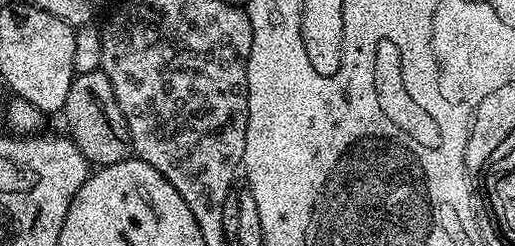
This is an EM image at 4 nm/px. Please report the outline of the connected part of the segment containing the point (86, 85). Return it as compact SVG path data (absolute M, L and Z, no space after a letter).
M100 69L83 75L75 74L68 89L65 115L68 138L78 146L87 164L100 168L131 158L128 121L124 121L124 113L120 113L120 101L116 101L116 93L112 93L112 81L108 81Z

